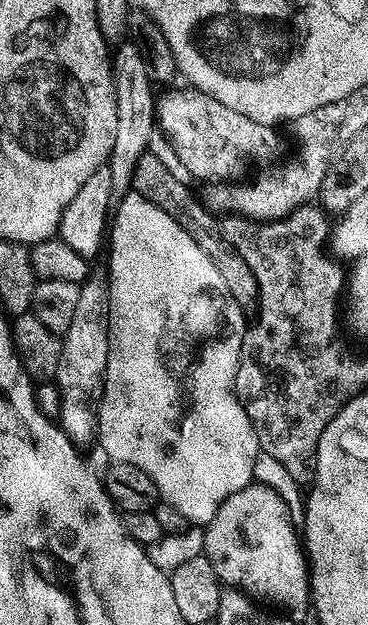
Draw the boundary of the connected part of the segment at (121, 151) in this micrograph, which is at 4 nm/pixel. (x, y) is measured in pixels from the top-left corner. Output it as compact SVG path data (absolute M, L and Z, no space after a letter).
M121 42L112 55L114 93L117 95L117 129L108 168L116 197L125 196L129 192L133 171L139 158L147 152L152 141L152 131L156 129L156 95L152 93L154 83L147 67L145 52L137 42L128 42Z

